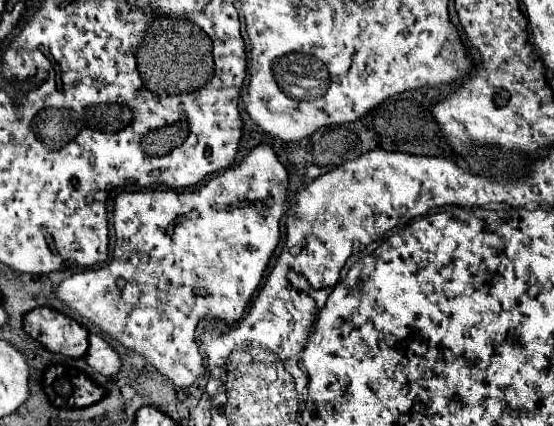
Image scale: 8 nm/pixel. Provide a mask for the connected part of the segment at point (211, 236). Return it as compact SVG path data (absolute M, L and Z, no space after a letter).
M266 144L256 146L238 166L232 166L232 168L224 170L222 174L214 176L208 184L202 184L196 190L180 190L180 192L176 192L176 190L122 192L114 200L114 234L116 234L114 258L100 268L86 269L84 272L68 276L66 280L60 282L60 286L56 288L54 294L68 308L72 308L82 318L86 318L92 324L96 324L112 340L116 340L118 344L122 344L128 350L134 350L134 352L142 354L144 360L150 366L154 366L162 376L172 380L172 384L176 388L188 388L196 380L200 380L202 374L204 374L202 356L198 352L198 344L196 344L196 338L194 338L198 322L204 320L204 318L212 318L212 320L220 320L220 322L226 322L226 324L234 324L234 322L238 322L242 318L242 314L244 314L252 294L256 292L256 288L262 282L262 276L264 276L264 270L266 270L266 266L270 262L270 256L274 254L274 250L276 250L276 246L280 242L280 220L286 214L286 194L288 194L288 172L286 172L284 164L278 160L278 156L274 154L274 150L270 146L266 146Z

